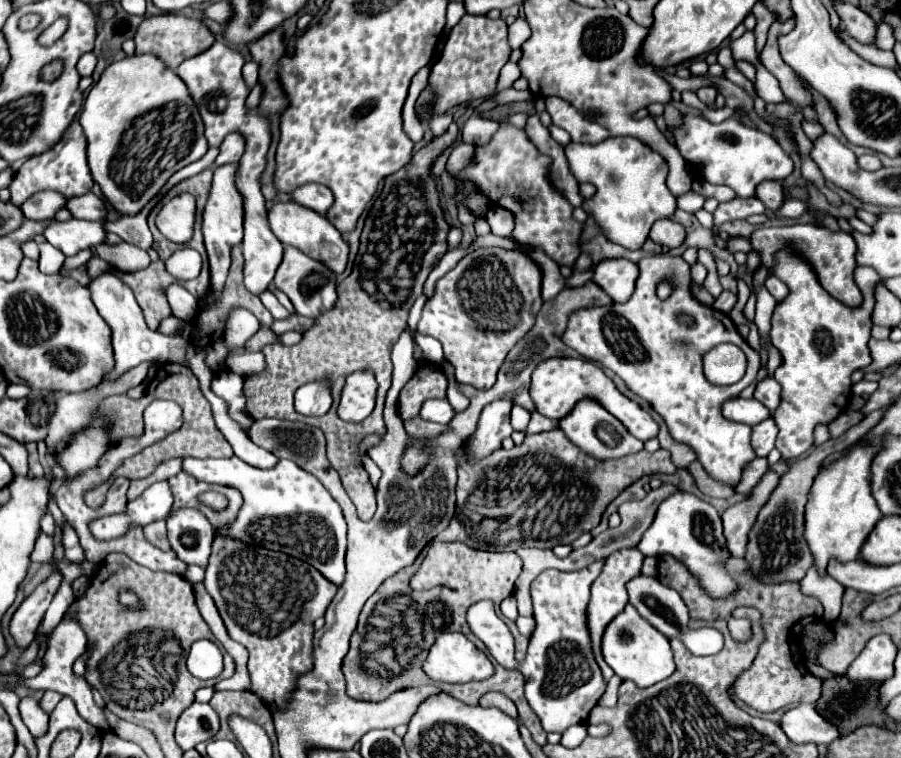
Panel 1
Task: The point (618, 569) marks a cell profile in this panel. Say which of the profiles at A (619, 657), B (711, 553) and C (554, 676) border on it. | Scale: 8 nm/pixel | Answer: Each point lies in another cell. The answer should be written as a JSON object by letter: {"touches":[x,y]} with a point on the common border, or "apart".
{"A":{"touches":[602,639]},"B":{"touches":[641,550]},"C":{"touches":[588,625]}}

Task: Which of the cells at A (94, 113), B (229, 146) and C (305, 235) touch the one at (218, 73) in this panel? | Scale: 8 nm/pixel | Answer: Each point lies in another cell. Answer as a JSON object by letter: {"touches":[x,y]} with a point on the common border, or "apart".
{"A":{"touches":[195,105]},"B":{"touches":[243,139]},"C":{"touches":[271,228]}}

